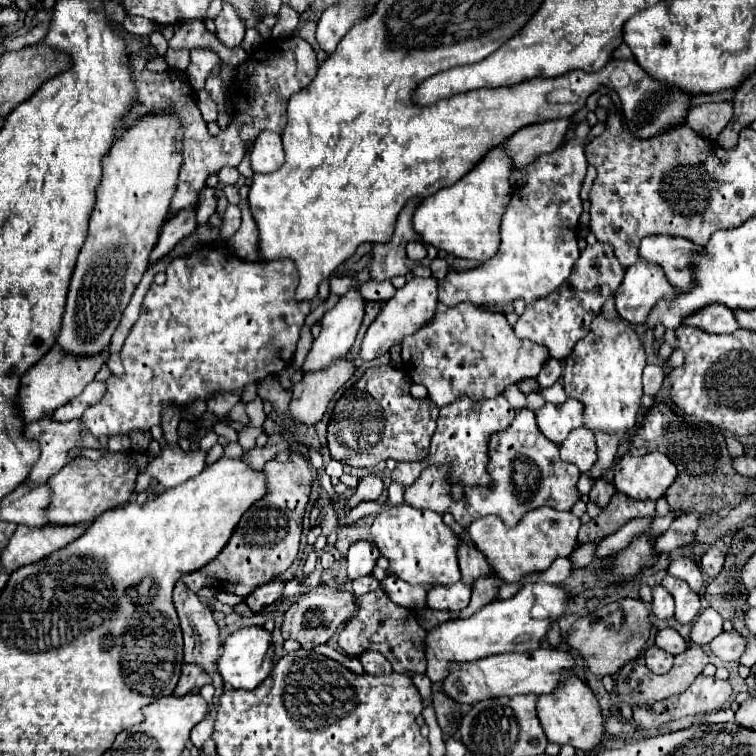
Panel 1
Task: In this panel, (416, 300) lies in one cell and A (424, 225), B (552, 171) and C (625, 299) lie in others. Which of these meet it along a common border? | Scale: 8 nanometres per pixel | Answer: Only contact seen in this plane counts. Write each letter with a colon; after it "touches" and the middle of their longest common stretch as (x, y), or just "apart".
A: apart
B: touches (438, 291)
C: apart

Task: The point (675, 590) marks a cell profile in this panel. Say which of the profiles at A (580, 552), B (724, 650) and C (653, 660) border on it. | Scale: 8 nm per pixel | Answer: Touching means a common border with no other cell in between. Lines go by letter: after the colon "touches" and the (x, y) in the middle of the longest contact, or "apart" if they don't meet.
A: apart
B: apart
C: apart

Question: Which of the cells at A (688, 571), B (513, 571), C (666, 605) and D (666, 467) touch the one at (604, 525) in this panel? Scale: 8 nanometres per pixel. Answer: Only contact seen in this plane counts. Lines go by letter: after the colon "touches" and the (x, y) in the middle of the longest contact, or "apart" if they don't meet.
A: apart
B: touches (577, 533)
C: apart
D: touches (635, 498)

